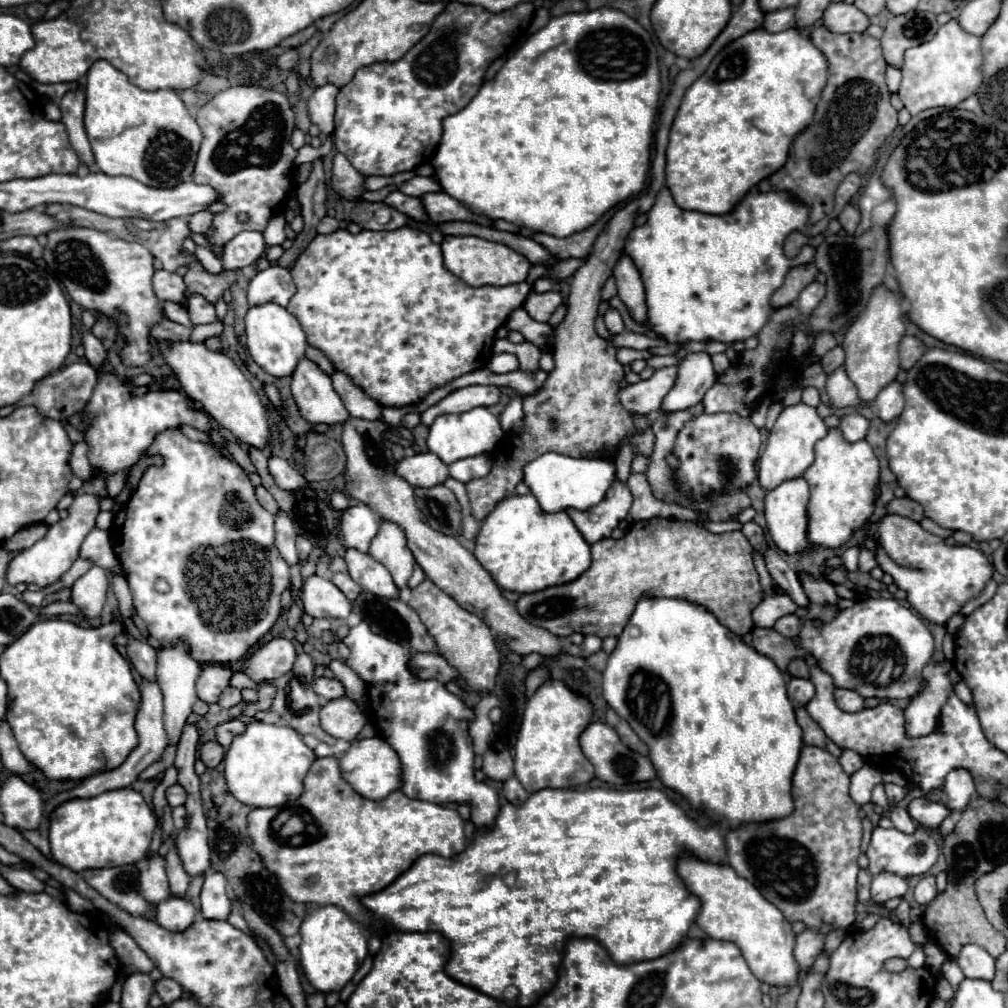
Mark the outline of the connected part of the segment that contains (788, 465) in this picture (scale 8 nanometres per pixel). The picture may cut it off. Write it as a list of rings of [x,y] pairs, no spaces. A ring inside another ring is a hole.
[[[804,403],[784,407],[772,433],[768,435],[766,449],[758,461],[758,483],[762,485],[762,489],[772,491],[774,487],[778,487],[784,481],[802,477],[804,471],[814,463],[816,441],[822,439],[826,435],[826,431],[828,431],[828,427],[824,425],[822,417],[818,417],[814,407],[804,405]]]

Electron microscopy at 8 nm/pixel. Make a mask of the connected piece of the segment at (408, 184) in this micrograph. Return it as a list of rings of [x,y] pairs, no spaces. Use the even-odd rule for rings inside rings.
[[[412,177],[410,181],[404,181],[398,191],[402,191],[404,195],[412,195],[412,197],[422,197],[426,193],[434,193],[440,191],[440,185],[436,181],[432,181],[430,177]]]

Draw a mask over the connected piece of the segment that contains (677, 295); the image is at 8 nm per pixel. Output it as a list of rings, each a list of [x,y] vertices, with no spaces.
[[[662,187],[656,195],[654,207],[642,227],[630,231],[624,253],[642,267],[642,281],[646,287],[646,303],[650,325],[656,335],[670,343],[686,341],[720,341],[734,343],[758,335],[772,313],[770,297],[784,283],[786,273],[794,265],[792,259],[784,255],[784,241],[790,233],[802,231],[806,223],[806,235],[818,235],[826,229],[828,219],[808,225],[810,209],[794,199],[788,191],[768,191],[768,193],[748,193],[736,207],[726,215],[706,215],[698,211],[680,209],[668,187]]]

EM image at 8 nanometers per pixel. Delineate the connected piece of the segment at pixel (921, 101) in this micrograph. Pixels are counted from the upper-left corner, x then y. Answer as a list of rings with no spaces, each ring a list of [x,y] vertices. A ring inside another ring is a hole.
[[[950,19],[946,25],[942,25],[938,29],[938,33],[930,41],[906,51],[906,61],[902,67],[902,85],[900,85],[898,95],[904,101],[904,107],[910,111],[910,115],[918,115],[920,111],[930,109],[930,107],[954,109],[958,103],[962,103],[964,99],[968,99],[970,95],[976,93],[976,89],[982,85],[982,47],[980,47],[980,41],[982,39],[978,35],[966,33],[956,19]]]

